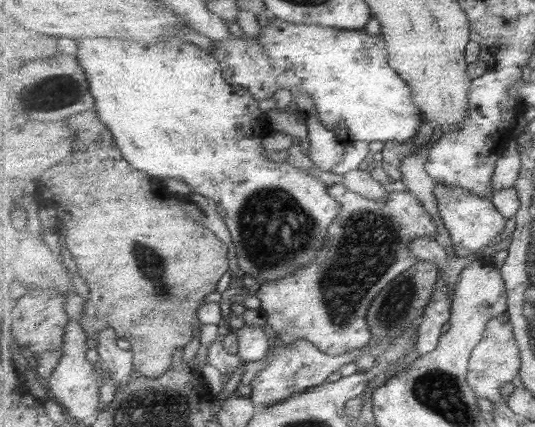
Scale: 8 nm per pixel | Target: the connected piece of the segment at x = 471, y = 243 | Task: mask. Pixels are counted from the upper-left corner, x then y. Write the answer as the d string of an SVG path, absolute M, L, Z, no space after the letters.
M436 184L435 195L441 209L439 213L449 229L455 247L470 251L481 250L483 246L489 246L493 240L497 240L505 232L507 219L489 196L477 196L473 192L467 192L463 188L449 186L449 184Z

